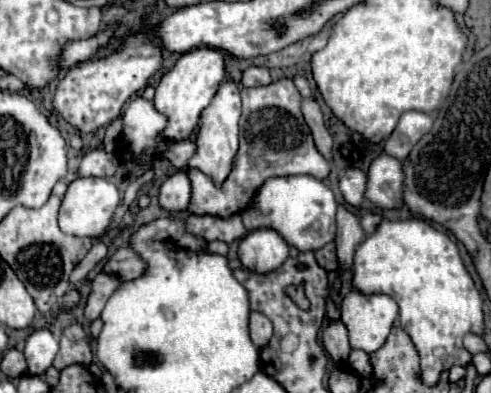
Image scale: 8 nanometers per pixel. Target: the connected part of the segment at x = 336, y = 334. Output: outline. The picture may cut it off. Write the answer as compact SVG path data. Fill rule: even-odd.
M338 321L338 323L330 323L324 333L322 333L322 341L324 341L324 349L330 353L330 357L334 359L336 365L346 365L352 347L348 343L348 335L346 335L346 327Z

